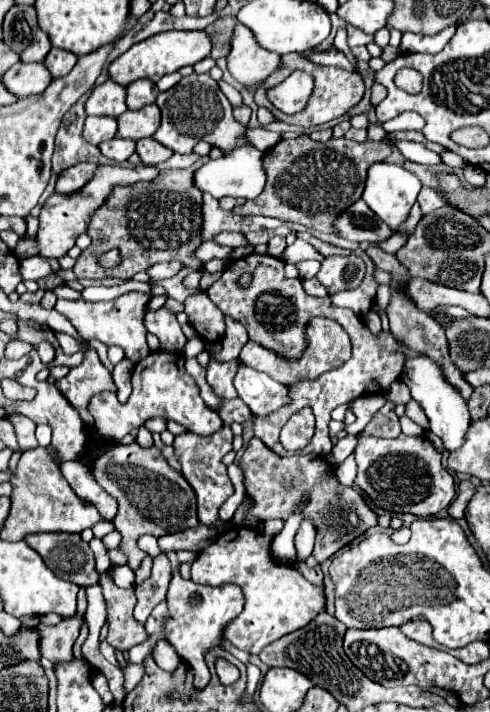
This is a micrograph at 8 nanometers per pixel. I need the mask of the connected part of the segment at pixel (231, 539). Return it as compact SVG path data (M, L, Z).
M248 527L228 529L210 547L198 553L190 570L194 583L240 583L246 595L246 605L242 615L238 615L230 625L226 625L224 639L250 655L258 655L264 645L280 639L282 635L306 627L326 605L324 587L312 585L300 575L294 565L274 563L271 553L273 539L274 537Z

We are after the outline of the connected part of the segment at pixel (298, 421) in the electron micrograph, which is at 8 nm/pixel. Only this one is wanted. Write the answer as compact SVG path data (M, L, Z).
M302 409L288 419L279 439L284 449L300 451L310 443L312 435L314 435L314 415L310 409Z

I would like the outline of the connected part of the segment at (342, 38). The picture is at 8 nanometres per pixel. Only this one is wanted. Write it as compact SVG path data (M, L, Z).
M339 28L338 31L336 32L336 36L334 38L334 45L338 48L341 49L341 51L344 51L344 54L352 63L356 63L356 57L352 55L352 51L348 49L348 44L347 44L347 31L345 28Z

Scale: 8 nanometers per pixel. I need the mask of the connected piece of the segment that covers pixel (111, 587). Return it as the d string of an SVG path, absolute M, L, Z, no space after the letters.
M108 571L102 573L98 585L102 587L102 595L106 601L106 623L108 623L108 635L106 638L116 651L126 651L142 641L148 639L148 633L142 623L138 623L132 615L136 597L134 589L120 589L114 585Z

